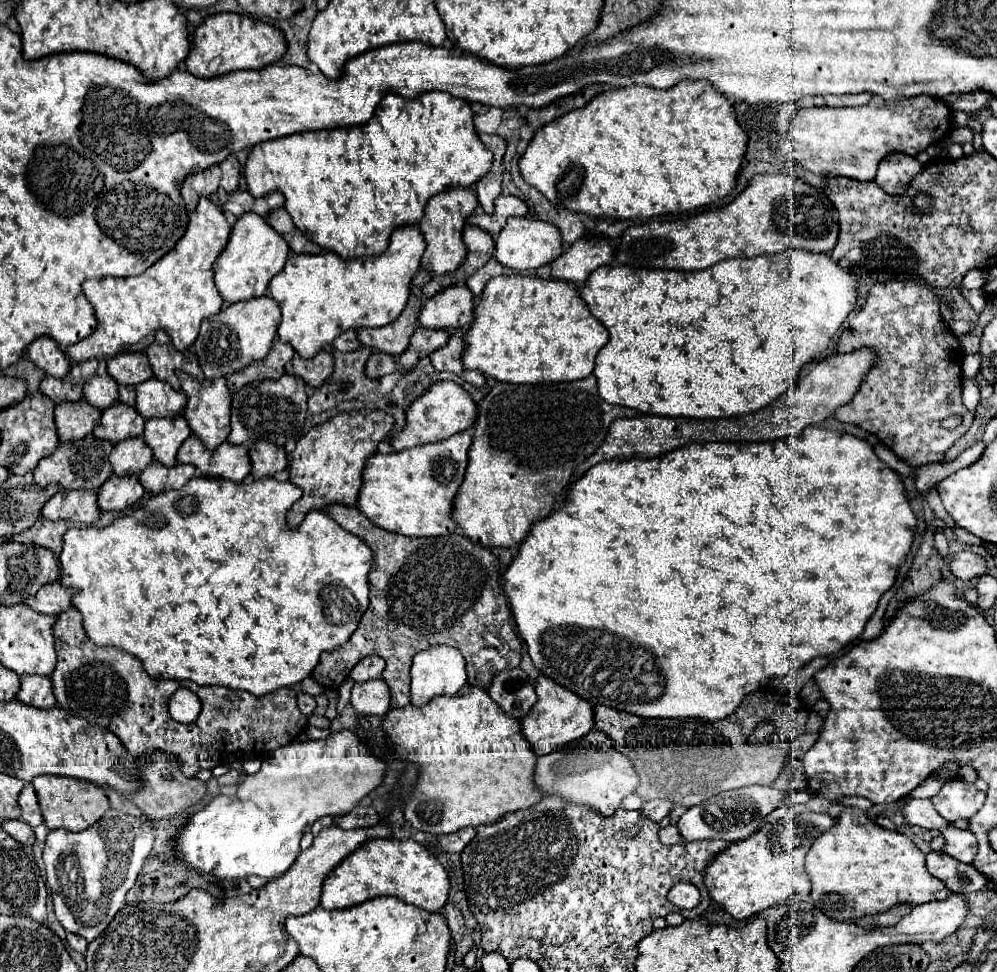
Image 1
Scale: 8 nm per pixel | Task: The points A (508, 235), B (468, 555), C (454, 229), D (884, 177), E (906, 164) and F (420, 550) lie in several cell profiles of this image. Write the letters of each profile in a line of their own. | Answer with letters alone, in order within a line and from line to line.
A
B F
C
D E

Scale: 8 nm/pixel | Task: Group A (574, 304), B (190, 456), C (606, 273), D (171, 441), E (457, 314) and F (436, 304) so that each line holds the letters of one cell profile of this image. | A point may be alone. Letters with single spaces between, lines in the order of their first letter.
A
B
C
D
E F

